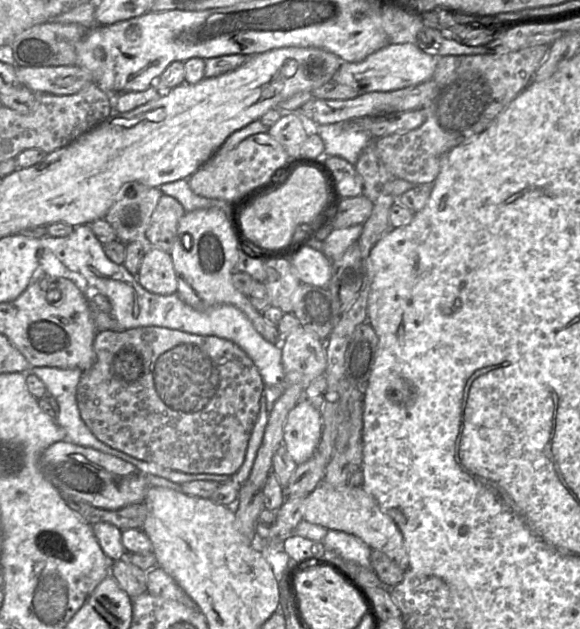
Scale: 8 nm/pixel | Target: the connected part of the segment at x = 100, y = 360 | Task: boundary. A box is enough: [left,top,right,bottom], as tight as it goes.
[76,326,265,475]

